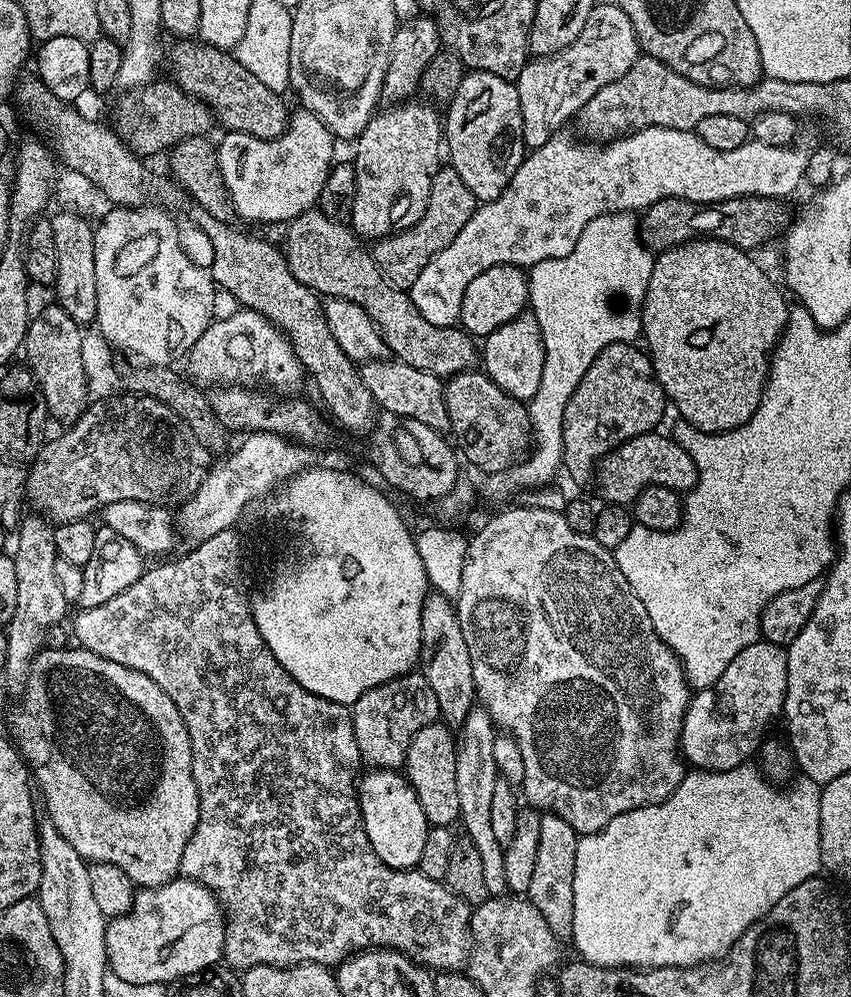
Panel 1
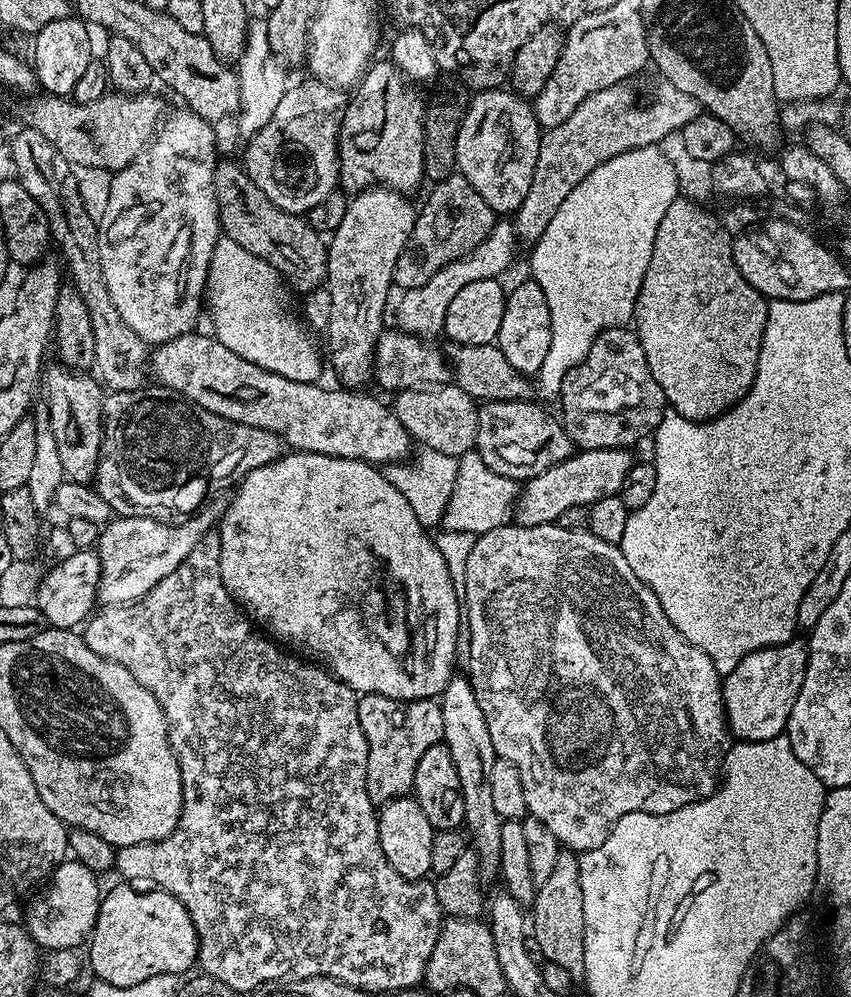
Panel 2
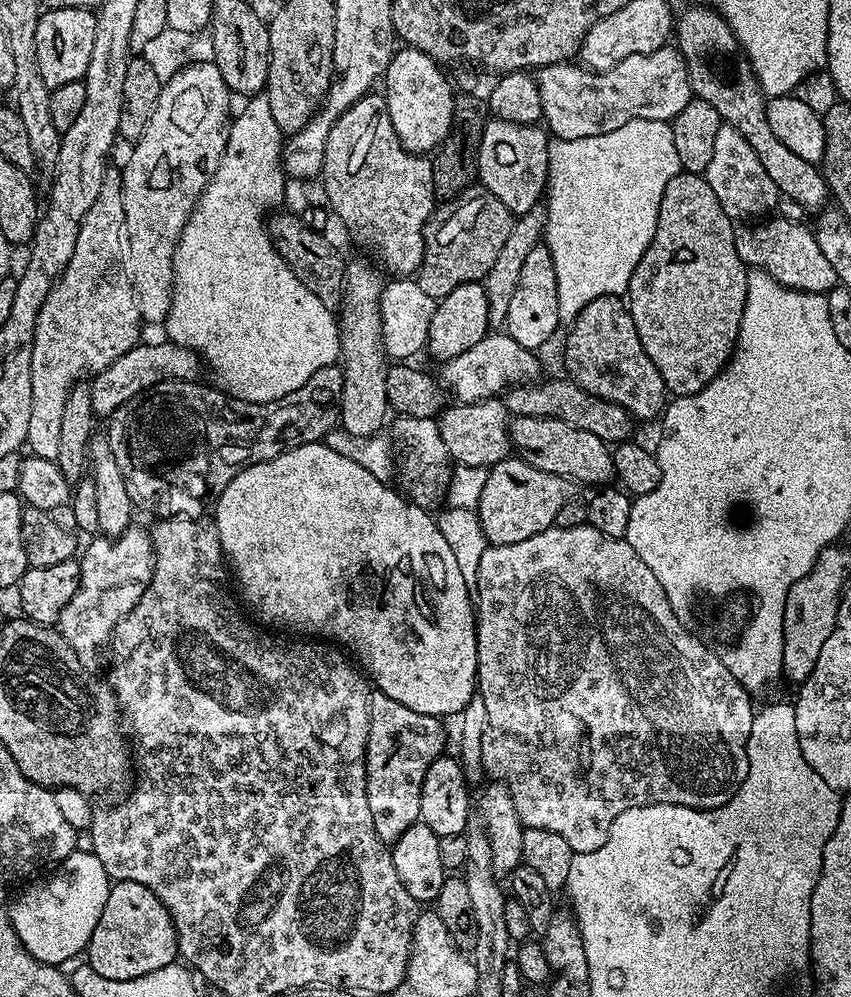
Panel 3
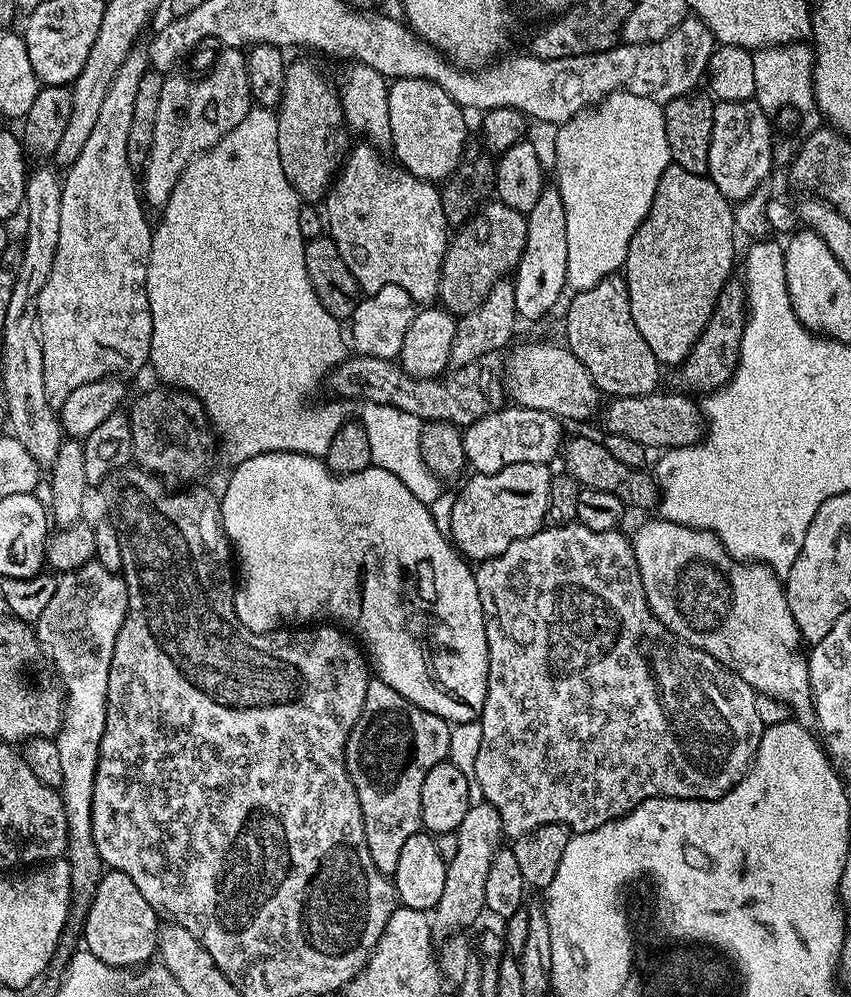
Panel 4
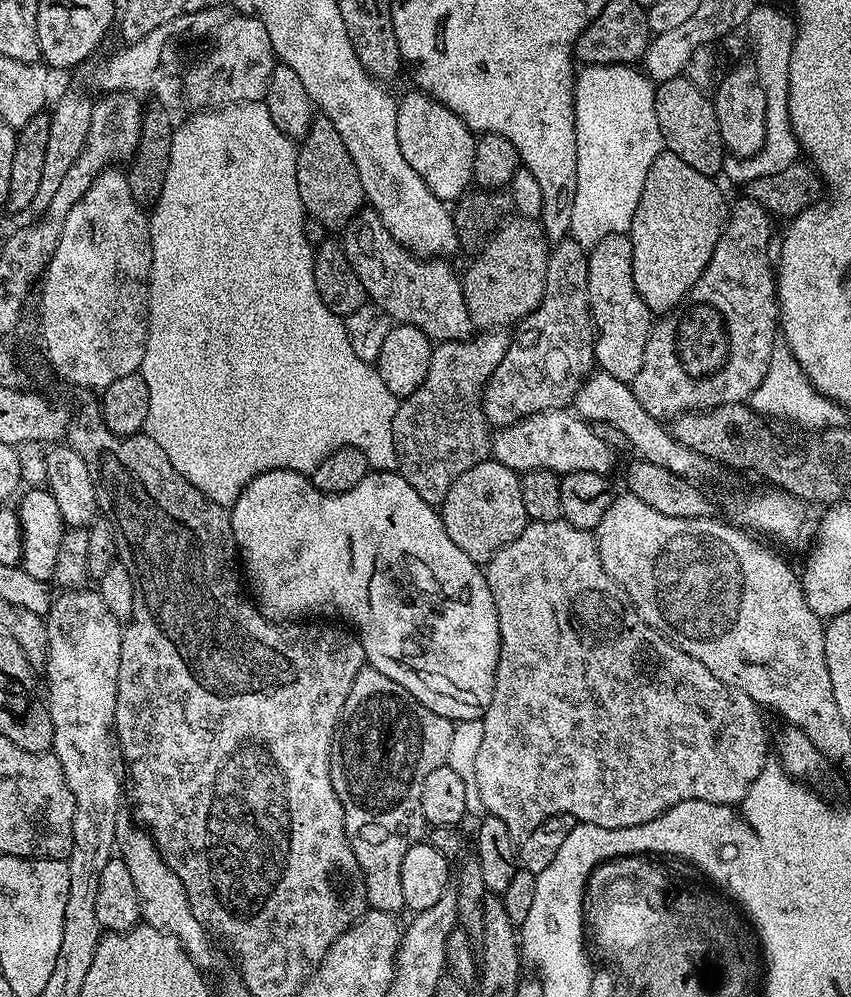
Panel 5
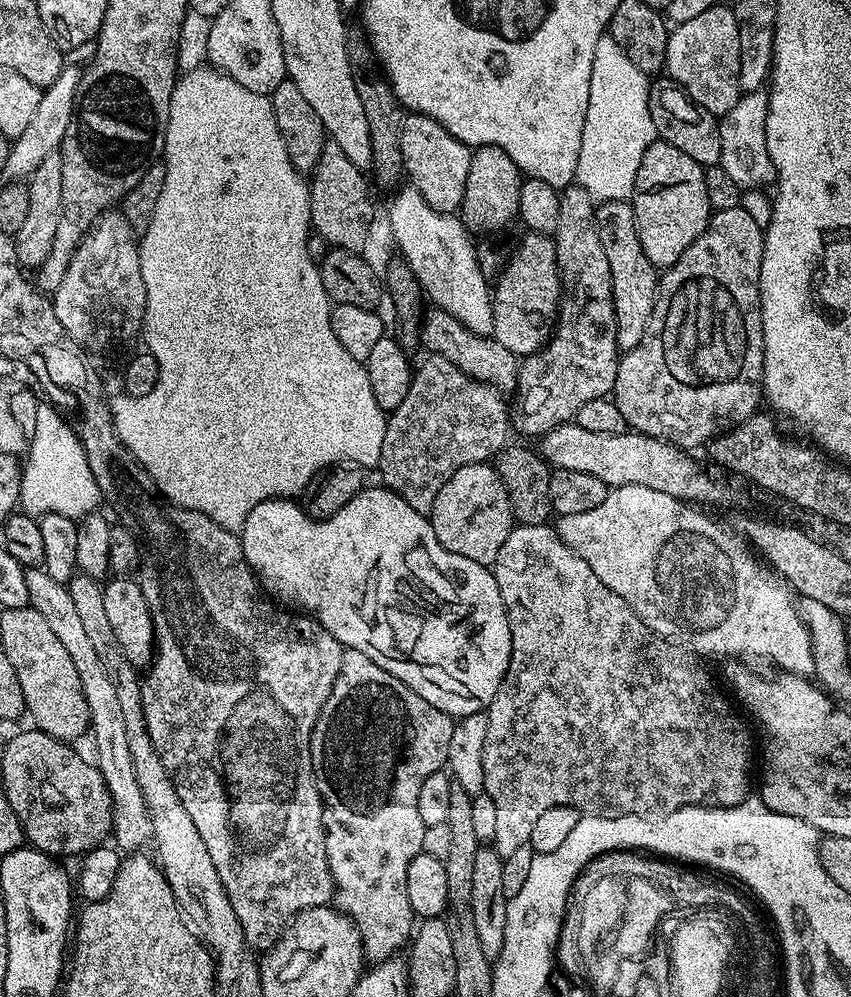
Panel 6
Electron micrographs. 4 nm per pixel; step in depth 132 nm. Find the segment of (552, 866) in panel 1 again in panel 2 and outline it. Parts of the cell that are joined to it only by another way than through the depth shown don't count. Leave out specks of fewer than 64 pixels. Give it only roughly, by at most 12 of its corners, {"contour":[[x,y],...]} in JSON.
{"contour":[[562,850],[530,905],[547,963],[584,980],[580,856]]}

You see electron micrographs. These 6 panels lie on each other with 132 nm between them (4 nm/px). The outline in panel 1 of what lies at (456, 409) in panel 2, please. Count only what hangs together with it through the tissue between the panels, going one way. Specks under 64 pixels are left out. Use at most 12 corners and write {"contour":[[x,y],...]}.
{"contour":[[395,358],[359,369],[383,411],[448,428],[445,381]]}

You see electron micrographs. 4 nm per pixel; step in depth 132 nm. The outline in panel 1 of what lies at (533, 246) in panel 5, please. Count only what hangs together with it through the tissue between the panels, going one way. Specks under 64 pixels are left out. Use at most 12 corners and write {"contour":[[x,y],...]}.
{"contour":[[441,166],[412,228],[371,245],[378,270],[412,289],[477,207],[458,170]]}

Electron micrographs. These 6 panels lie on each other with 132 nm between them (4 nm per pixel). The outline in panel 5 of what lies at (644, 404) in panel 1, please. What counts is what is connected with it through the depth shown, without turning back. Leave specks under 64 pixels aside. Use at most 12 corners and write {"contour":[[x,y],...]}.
{"contour":[[632,238],[588,252],[599,371],[642,370],[654,314],[634,286]]}

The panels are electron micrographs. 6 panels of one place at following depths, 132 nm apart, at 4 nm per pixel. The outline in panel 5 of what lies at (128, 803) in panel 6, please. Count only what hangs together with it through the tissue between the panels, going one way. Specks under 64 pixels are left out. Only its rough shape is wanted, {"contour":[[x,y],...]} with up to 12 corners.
{"contour":[[117,827],[119,859],[143,923],[212,964],[209,929],[188,888],[139,827]]}

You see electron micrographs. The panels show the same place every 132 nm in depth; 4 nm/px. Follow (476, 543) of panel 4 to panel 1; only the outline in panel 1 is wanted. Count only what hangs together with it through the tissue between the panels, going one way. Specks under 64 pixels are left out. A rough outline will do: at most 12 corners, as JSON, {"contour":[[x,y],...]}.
{"contour":[[653,430],[607,452],[594,485],[631,505],[646,486],[691,493],[698,470]]}

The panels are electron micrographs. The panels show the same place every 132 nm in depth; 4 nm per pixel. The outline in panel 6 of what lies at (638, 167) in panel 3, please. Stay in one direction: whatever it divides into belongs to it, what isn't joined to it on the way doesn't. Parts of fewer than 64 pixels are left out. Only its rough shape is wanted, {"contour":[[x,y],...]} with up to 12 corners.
{"contour":[[606,34],[575,183],[628,200],[654,129],[649,77]]}

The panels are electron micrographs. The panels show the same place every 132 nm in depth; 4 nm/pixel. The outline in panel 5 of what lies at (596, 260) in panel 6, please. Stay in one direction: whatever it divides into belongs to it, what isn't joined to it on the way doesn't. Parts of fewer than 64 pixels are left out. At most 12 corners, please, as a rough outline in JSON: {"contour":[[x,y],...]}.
{"contour":[[549,251],[542,302],[484,387],[496,430],[571,405],[597,367],[588,252]]}

